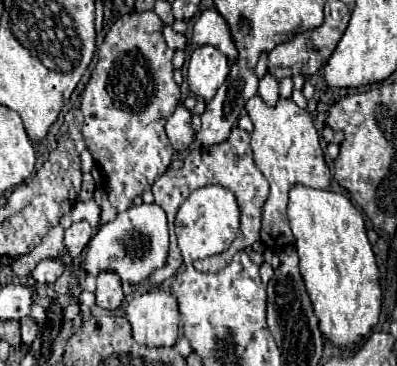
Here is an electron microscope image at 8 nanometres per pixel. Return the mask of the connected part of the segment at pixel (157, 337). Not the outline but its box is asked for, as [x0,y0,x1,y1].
[125,289,179,347]

